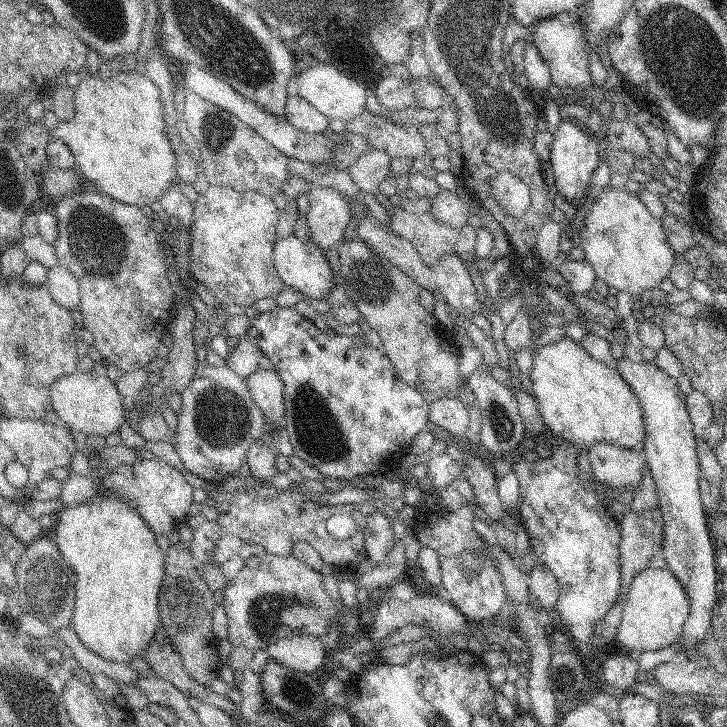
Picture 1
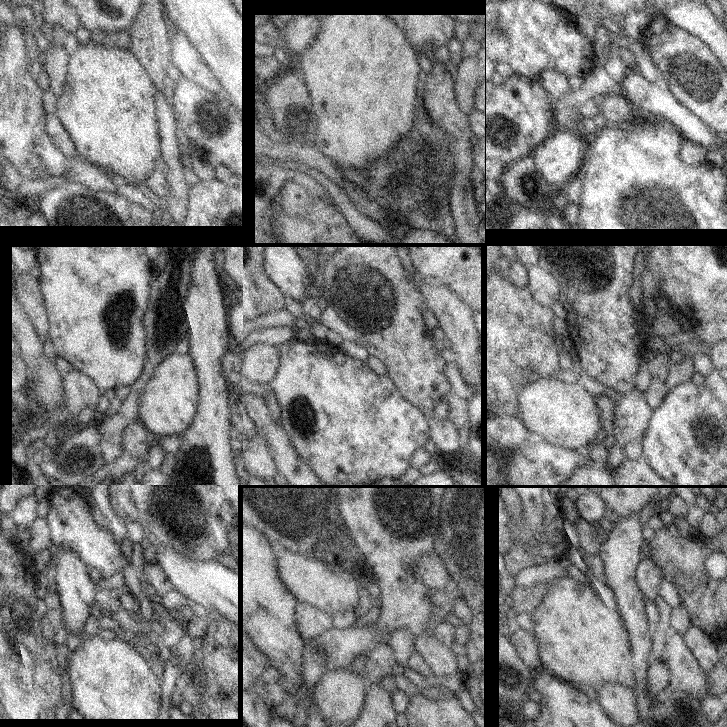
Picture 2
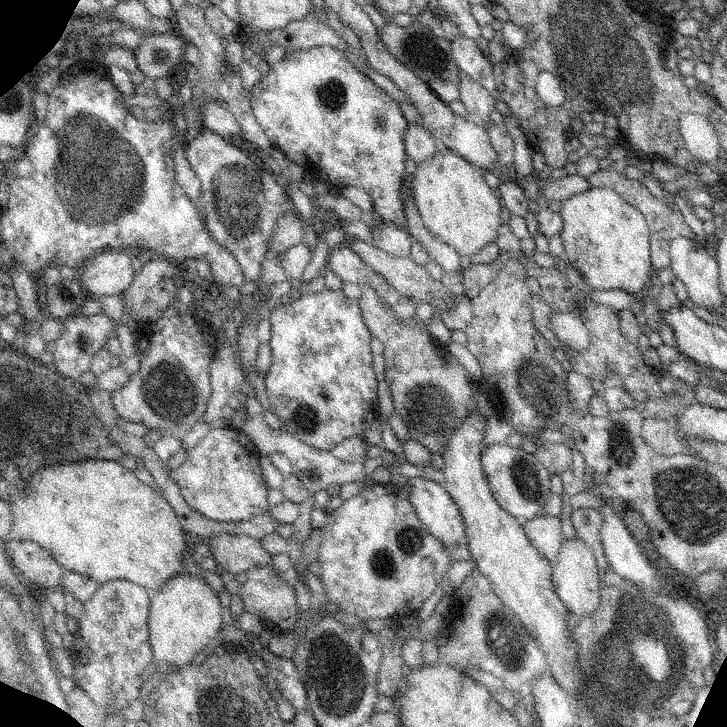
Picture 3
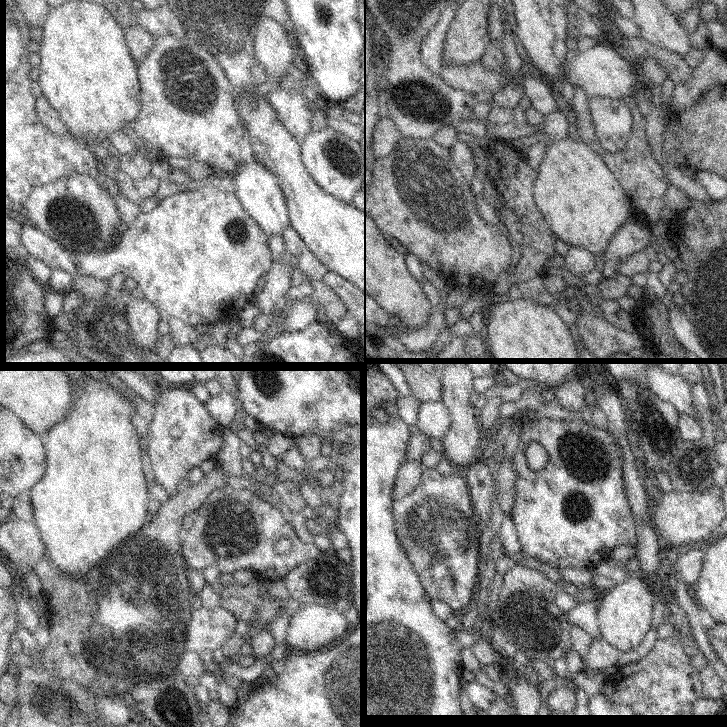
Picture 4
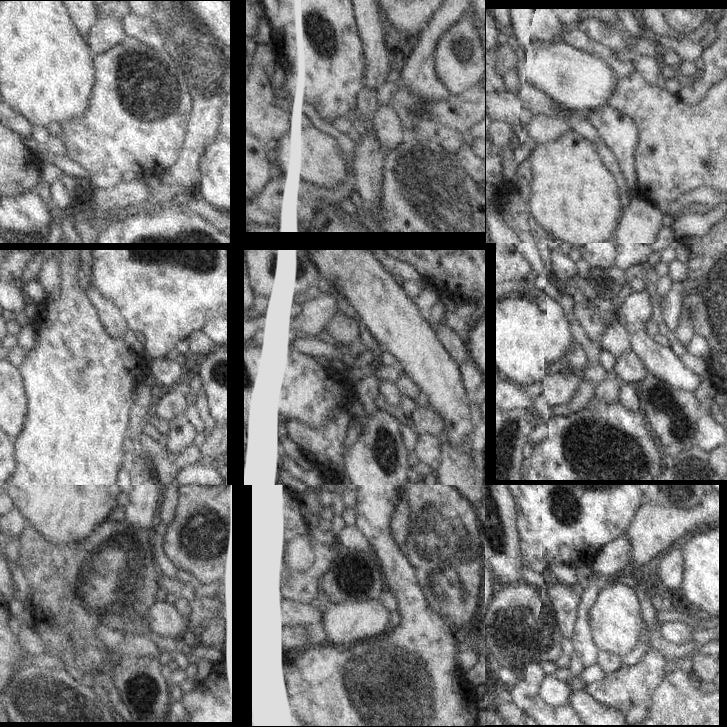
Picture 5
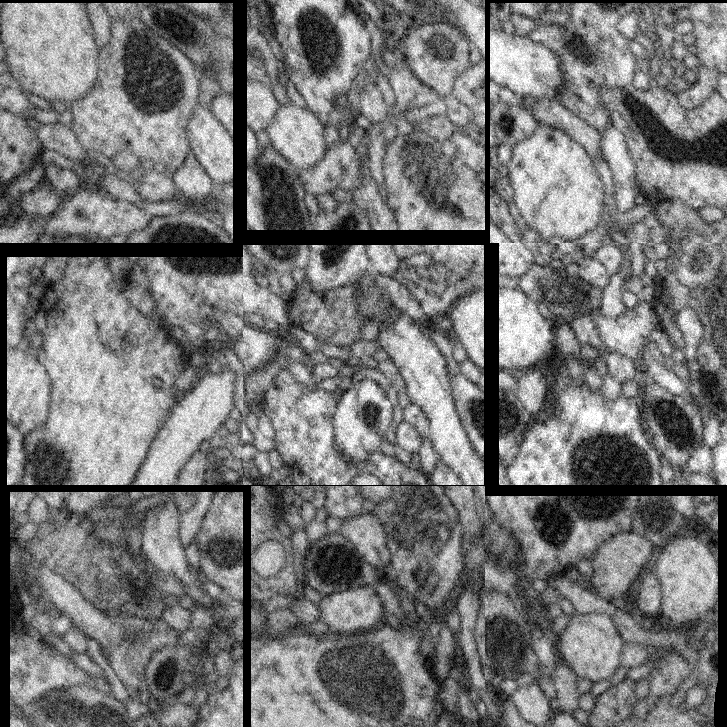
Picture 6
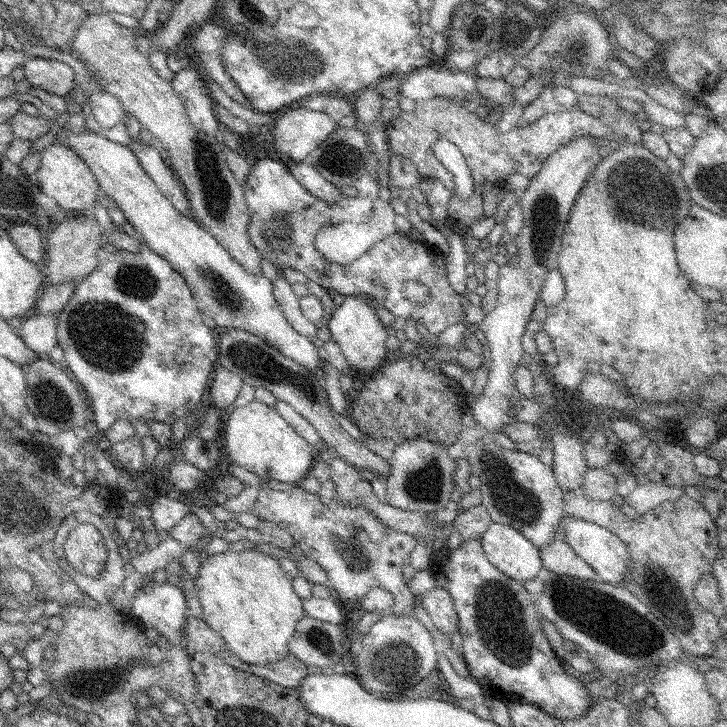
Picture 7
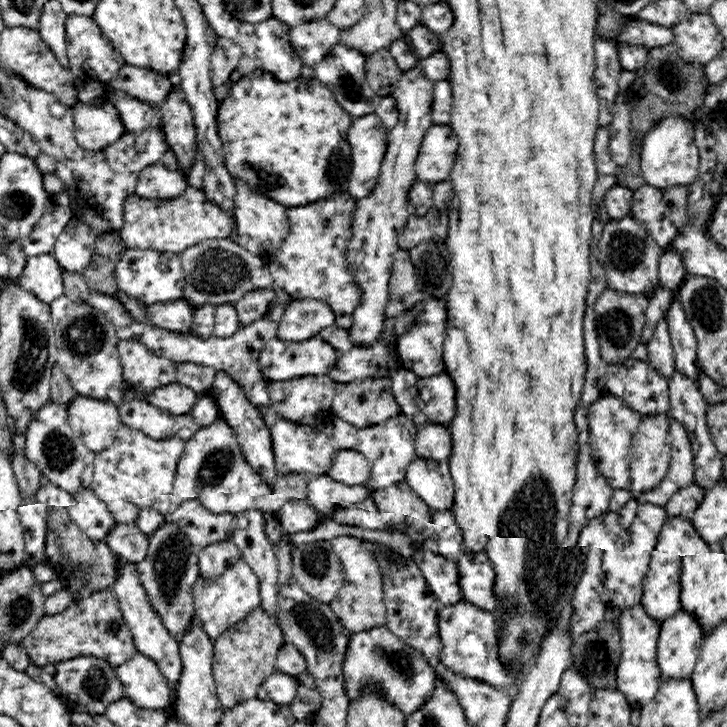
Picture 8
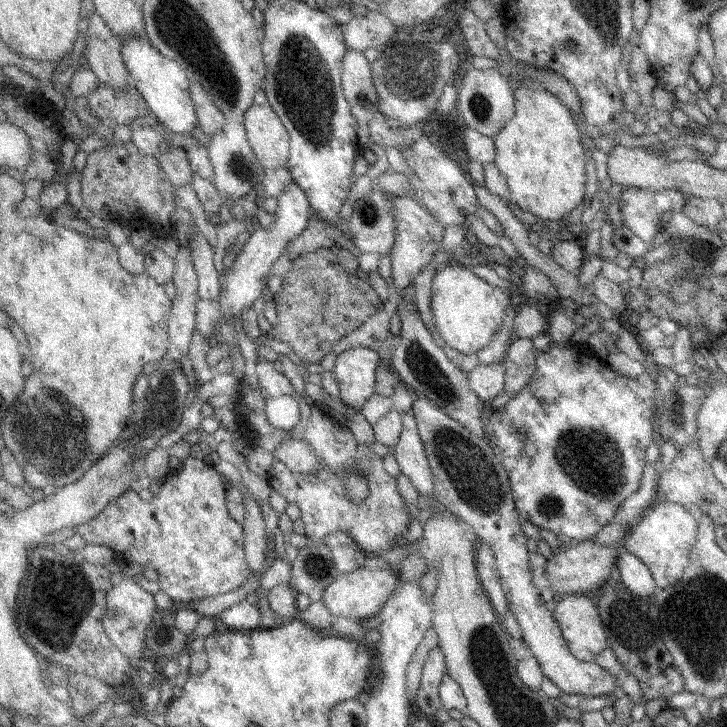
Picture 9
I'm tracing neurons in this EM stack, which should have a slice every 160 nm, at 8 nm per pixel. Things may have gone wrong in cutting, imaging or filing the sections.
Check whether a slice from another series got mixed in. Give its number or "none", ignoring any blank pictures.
8

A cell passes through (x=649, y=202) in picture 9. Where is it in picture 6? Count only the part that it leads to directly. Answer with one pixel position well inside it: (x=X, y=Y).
(x=614, y=144)

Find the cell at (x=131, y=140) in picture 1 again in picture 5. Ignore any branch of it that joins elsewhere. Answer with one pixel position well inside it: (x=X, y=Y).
(x=45, y=70)

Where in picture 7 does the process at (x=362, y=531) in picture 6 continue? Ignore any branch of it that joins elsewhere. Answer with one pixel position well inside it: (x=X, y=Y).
(x=308, y=177)

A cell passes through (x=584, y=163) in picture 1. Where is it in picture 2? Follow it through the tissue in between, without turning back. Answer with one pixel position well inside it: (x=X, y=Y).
(x=79, y=595)

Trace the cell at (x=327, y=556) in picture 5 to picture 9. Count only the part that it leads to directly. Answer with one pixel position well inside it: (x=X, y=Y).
(x=186, y=532)

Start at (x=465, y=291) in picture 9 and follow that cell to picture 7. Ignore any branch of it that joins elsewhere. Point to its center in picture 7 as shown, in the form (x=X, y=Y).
(x=256, y=437)

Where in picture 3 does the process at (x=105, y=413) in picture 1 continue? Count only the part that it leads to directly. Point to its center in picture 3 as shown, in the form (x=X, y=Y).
(x=186, y=613)

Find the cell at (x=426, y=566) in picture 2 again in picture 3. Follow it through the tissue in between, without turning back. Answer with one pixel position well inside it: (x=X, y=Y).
(x=662, y=433)

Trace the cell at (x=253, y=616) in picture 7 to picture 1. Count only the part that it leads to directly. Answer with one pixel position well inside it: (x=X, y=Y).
(x=629, y=248)

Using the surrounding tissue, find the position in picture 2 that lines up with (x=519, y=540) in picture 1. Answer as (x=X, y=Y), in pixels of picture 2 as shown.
(x=50, y=315)

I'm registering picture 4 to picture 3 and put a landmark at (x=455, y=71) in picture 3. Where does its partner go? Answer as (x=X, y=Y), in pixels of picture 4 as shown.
(x=666, y=416)

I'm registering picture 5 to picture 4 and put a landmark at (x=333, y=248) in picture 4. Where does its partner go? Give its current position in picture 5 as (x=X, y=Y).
(x=336, y=266)

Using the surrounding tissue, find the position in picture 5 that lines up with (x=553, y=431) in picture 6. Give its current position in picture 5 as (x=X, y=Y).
(x=554, y=417)

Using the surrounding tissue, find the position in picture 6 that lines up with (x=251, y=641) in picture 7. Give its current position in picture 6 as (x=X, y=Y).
(x=559, y=136)

